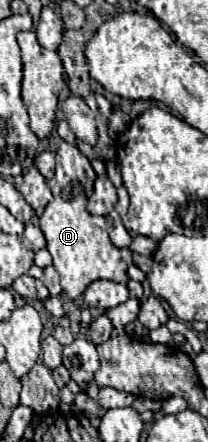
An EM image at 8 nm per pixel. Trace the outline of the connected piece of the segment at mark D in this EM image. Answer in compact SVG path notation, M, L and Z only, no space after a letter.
M63 141L57 151L55 177L49 181L53 201L41 215L41 231L45 233L47 249L53 255L53 267L61 275L61 287L71 299L79 297L85 287L97 279L127 283L127 269L133 264L129 248L118 249L111 243L105 229L105 217L95 217L87 211L87 197L77 181L81 177L95 177L95 171L91 169L89 159L75 145Z

